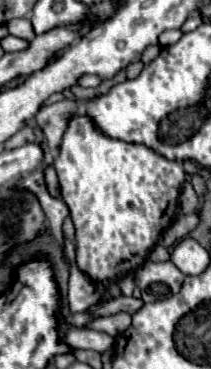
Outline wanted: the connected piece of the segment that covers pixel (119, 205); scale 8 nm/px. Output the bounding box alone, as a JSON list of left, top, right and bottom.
[54,114,184,284]

